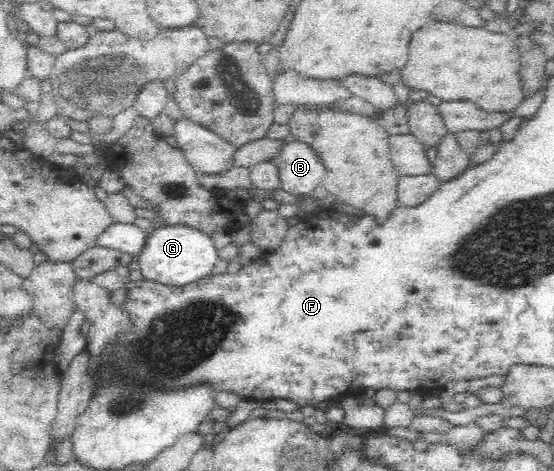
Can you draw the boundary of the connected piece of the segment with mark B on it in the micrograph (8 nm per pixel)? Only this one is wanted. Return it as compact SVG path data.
M306 142L286 144L274 163L280 171L281 188L292 194L308 194L325 180L326 165Z

